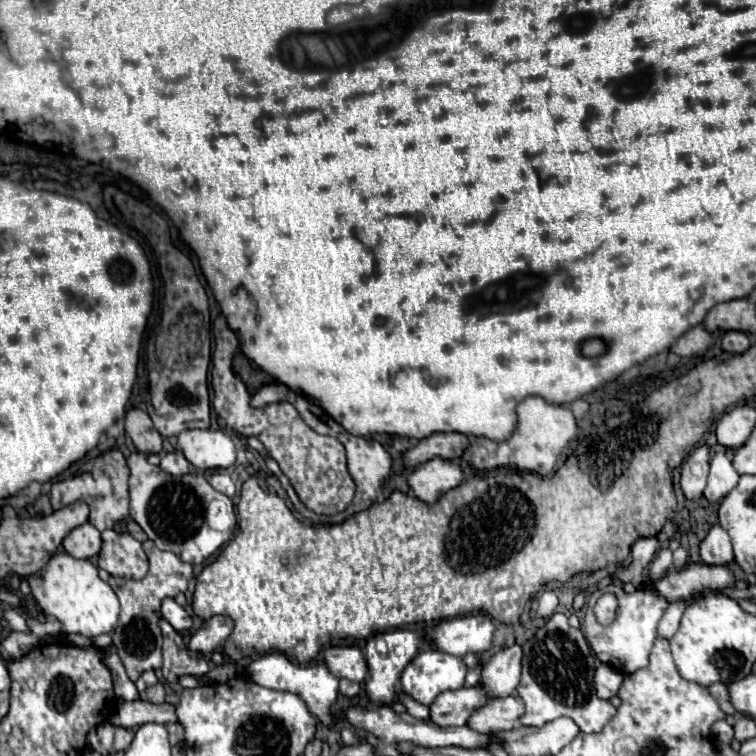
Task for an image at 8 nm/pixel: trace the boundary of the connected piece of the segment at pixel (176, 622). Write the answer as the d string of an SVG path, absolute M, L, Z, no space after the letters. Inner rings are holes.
M166 598L162 600L162 606L160 606L160 612L162 612L162 618L168 620L172 624L174 630L182 632L182 630L188 630L192 626L192 618L186 614L186 610L182 606L178 606L172 598Z

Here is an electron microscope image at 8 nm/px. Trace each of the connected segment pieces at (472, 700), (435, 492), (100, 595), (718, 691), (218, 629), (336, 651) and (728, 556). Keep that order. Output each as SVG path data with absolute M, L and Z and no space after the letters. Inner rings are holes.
M464 686L460 690L442 692L430 706L430 720L438 726L466 726L470 716L486 706L492 696L480 686Z
M432 458L420 464L408 476L408 486L418 500L424 504L434 504L444 492L456 488L462 482L462 470L448 460Z
M54 554L50 564L42 572L28 578L32 594L46 616L58 618L64 624L64 632L78 632L82 636L94 638L98 634L108 634L118 624L120 604L114 590L98 578L98 568L90 560L78 560L70 554Z
M718 682L718 684L712 684L710 688L710 694L722 704L722 710L726 712L726 714L732 714L732 716L736 716L738 714L738 710L732 706L732 702L730 702L730 696L728 696L728 686L726 684L722 684L722 682Z
M212 616L206 626L202 626L192 638L188 648L194 652L212 652L218 644L222 644L232 632L232 620L228 616Z
M330 646L324 652L326 666L334 676L364 682L368 676L368 662L360 648L356 646Z
M712 526L708 536L700 542L700 558L706 564L732 564L734 552L730 538L722 526Z

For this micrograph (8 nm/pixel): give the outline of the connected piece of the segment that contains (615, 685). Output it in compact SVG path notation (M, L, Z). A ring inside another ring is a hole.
M600 664L594 674L594 684L596 684L598 696L602 700L610 700L612 696L618 696L620 688L622 688L622 680L624 680L624 676L620 672L610 668L608 664Z

